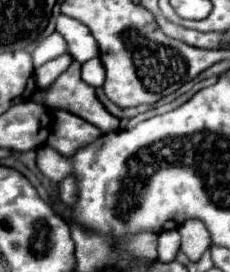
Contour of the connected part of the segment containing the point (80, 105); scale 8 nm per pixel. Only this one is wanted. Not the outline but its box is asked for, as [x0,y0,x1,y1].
[37,61,120,134]

